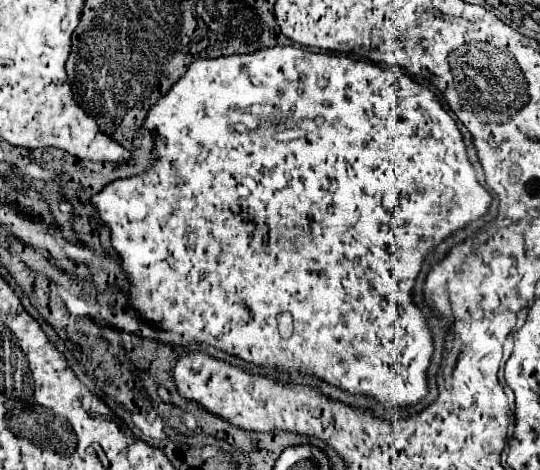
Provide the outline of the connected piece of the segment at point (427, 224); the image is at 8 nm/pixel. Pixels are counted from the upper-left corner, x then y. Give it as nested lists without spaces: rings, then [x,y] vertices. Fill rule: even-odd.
[[[274,46],[254,54],[196,60],[164,100],[154,104],[144,128],[156,138],[156,160],[150,170],[146,174],[110,182],[92,198],[92,204],[98,208],[100,220],[112,230],[114,250],[122,254],[122,268],[132,284],[132,306],[142,318],[182,336],[158,340],[188,346],[192,338],[222,348],[262,368],[278,366],[280,370],[310,372],[354,394],[368,394],[380,400],[386,408],[410,406],[428,394],[426,370],[432,356],[432,334],[426,326],[424,314],[412,306],[410,290],[428,250],[454,230],[484,216],[492,202],[492,196],[478,184],[466,158],[466,148],[456,122],[442,108],[434,92],[414,82],[402,70],[382,70],[364,60],[310,52],[294,46]],[[280,312],[290,312],[294,318],[290,340],[284,340],[278,332],[276,318]]]

